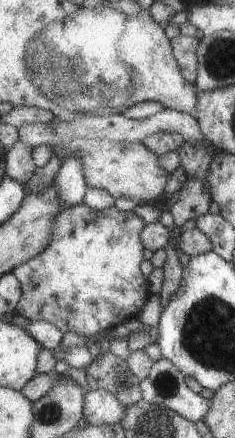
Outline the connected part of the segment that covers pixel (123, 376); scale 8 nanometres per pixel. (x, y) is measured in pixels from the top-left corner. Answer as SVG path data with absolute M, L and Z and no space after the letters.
M110 351L100 352L85 371L91 390L110 391L125 406L142 398L140 379L131 373L127 360Z

